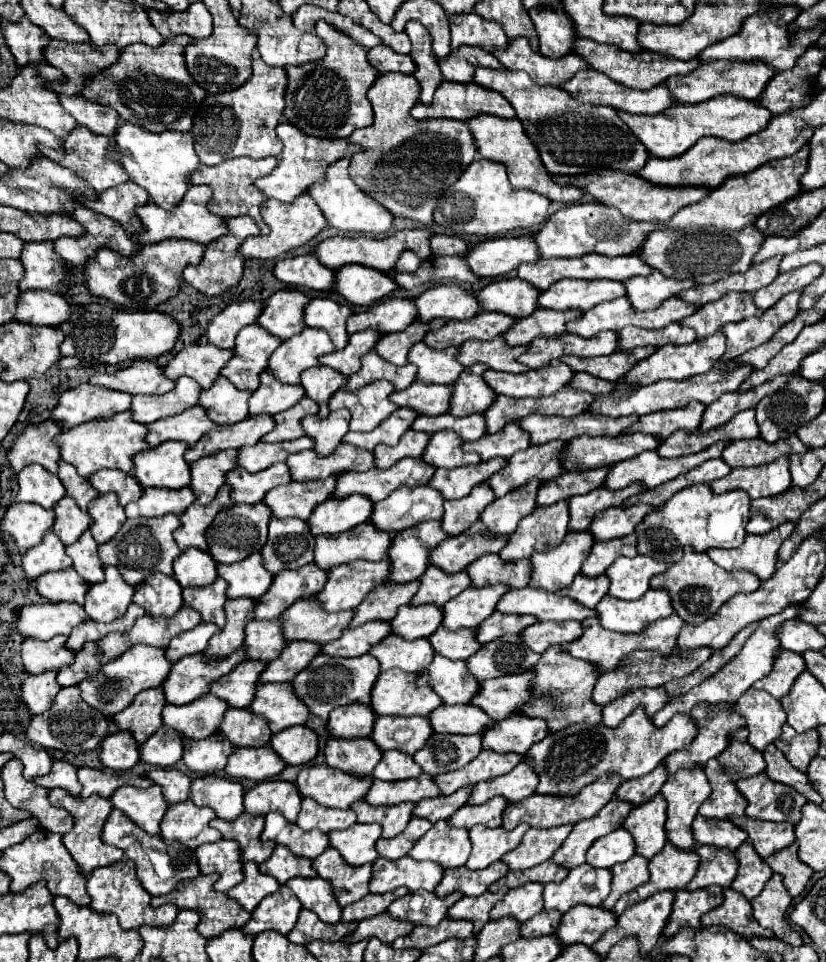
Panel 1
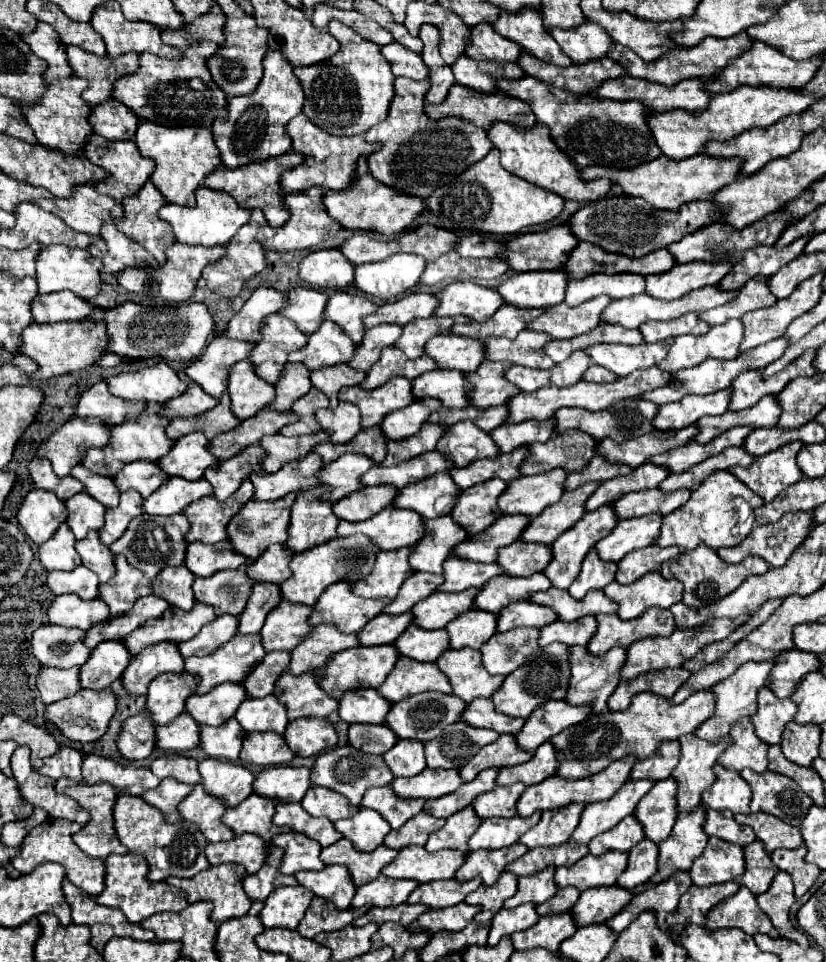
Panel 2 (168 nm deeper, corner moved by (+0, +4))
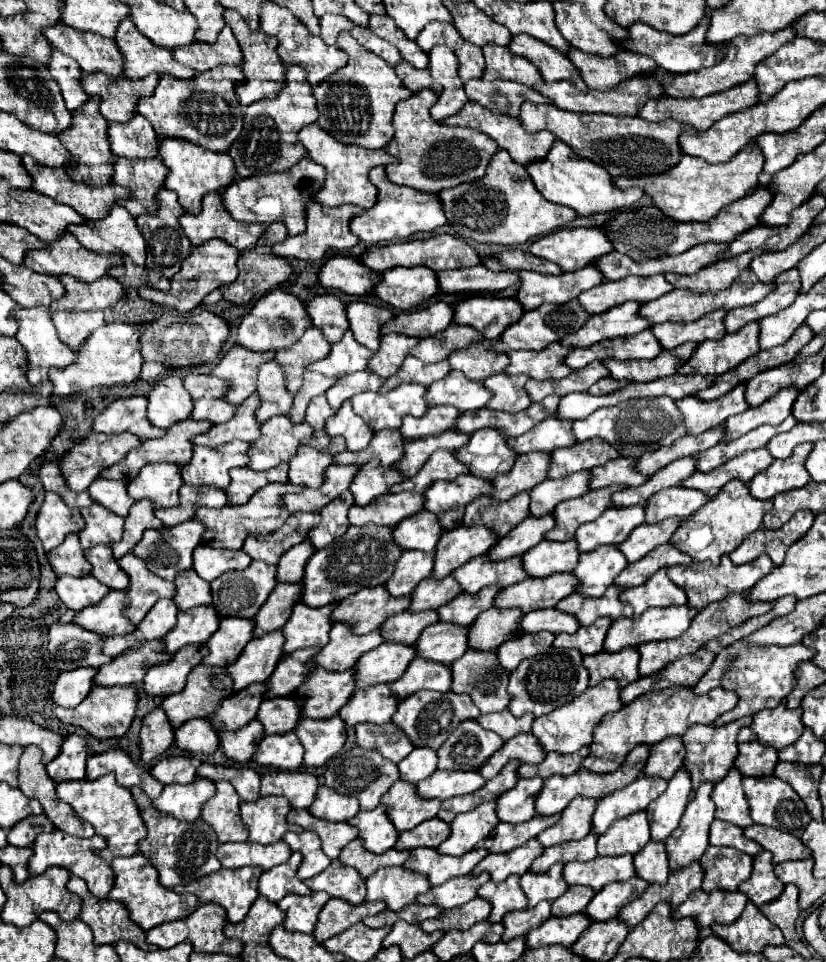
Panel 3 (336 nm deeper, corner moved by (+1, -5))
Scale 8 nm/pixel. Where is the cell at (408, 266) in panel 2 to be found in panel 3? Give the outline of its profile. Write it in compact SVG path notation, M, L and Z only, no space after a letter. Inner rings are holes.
M391 268L373 288L373 294L395 310L411 310L437 292L437 274L429 268Z

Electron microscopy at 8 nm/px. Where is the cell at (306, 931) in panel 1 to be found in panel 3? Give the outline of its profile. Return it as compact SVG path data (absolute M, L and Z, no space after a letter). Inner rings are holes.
M331 898L331 900L323 906L323 910L319 912L319 920L317 920L315 930L313 930L311 934L313 934L313 938L319 940L319 944L321 944L321 942L325 942L327 938L333 938L333 936L341 934L343 930L351 928L353 924L361 922L363 918L373 916L373 914L379 914L379 912L383 912L383 910L385 910L385 906L379 904L379 902L375 902L375 904L363 902L361 906L351 906L351 904L343 902L343 900Z

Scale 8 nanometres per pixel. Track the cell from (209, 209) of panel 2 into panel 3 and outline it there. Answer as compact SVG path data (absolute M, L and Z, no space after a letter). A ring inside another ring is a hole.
M215 192L203 196L203 208L199 214L183 214L179 224L185 236L191 240L191 246L201 246L211 238L219 238L241 252L251 250L267 228L263 224L245 224L231 218Z

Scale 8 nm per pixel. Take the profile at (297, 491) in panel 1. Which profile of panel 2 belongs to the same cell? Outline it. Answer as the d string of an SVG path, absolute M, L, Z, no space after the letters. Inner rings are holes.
M348 453L328 463L320 473L320 481L324 485L330 485L332 493L324 495L322 499L340 501L344 499L344 495L358 491L362 487L360 475L364 475L364 471L368 471L372 465L374 463L366 455L360 455L360 453Z

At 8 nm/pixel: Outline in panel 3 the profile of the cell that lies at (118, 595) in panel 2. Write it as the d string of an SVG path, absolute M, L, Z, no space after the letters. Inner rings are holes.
M131 552L119 560L119 566L129 576L129 588L125 590L127 606L123 610L129 622L139 624L157 600L175 596L175 584L155 576L147 564L137 560Z

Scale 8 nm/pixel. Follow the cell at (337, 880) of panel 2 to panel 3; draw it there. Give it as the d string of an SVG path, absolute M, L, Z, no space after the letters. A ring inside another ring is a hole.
M333 860L319 876L309 878L305 882L311 892L327 892L333 898L341 898L353 906L363 902L365 896L365 882L359 880L353 868L347 868Z

